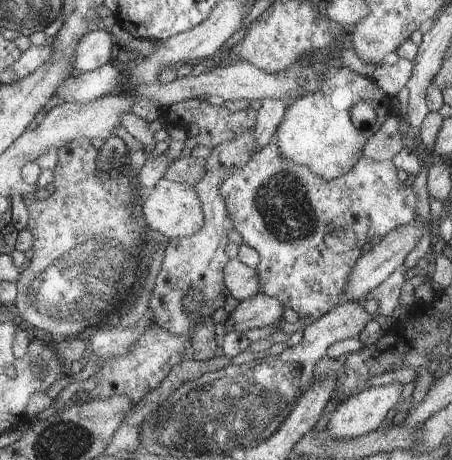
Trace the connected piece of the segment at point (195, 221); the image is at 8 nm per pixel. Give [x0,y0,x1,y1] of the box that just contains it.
[141,177,206,238]

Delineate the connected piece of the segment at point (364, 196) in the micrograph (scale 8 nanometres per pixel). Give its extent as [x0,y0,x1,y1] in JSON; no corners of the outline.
[222,140,418,323]

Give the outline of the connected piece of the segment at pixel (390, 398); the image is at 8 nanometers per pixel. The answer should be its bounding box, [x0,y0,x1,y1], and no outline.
[326,382,403,439]

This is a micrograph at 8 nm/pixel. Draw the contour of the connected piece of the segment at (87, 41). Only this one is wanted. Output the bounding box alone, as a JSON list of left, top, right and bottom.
[75,27,118,73]

